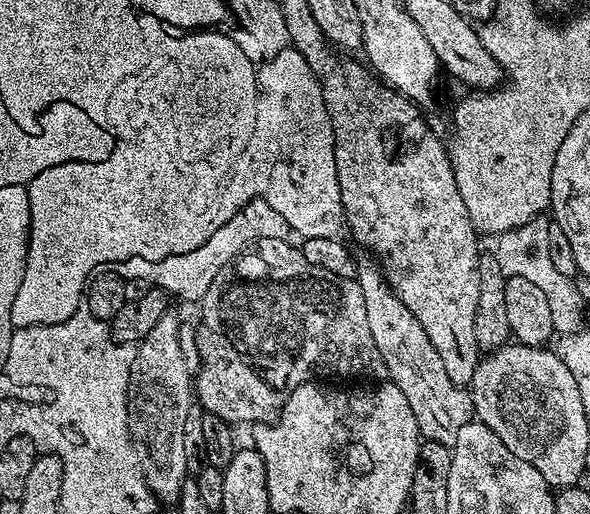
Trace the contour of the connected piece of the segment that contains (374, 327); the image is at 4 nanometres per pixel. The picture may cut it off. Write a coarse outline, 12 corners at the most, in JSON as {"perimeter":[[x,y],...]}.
{"perimeter":[[381,268],[355,280],[387,378],[425,440],[474,419],[418,318]]}

